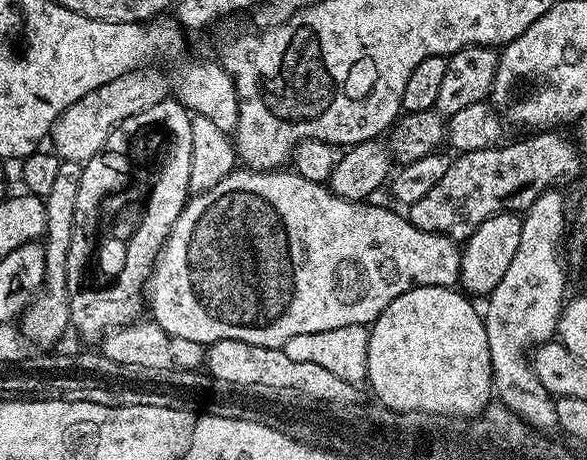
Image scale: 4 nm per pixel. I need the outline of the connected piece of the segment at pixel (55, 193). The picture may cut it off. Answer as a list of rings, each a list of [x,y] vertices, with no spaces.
[[[62,161],[57,169],[57,177],[45,197],[47,208],[47,229],[42,240],[45,253],[45,277],[39,294],[35,296],[30,307],[21,316],[21,330],[25,338],[39,349],[51,349],[55,342],[69,331],[71,314],[69,301],[71,295],[67,291],[67,253],[69,237],[73,237],[73,209],[77,209],[77,185],[81,185],[80,164],[73,161]]]

